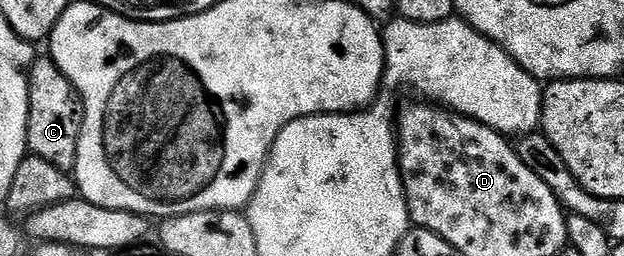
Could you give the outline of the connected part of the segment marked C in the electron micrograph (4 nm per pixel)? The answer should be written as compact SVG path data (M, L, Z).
M51 57L43 58L33 58L32 67L28 70L28 149L31 154L50 161L50 165L72 173L76 169L84 109L77 91L62 69L54 65Z

